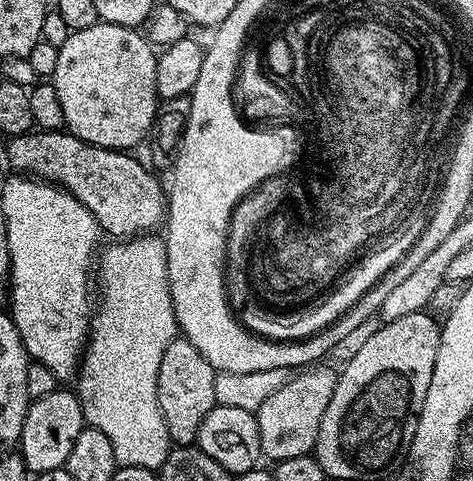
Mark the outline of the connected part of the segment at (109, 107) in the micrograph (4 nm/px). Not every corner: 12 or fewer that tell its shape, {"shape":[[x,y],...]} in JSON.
{"shape":[[135,28],[69,32],[50,78],[64,128],[149,139],[156,58]]}

